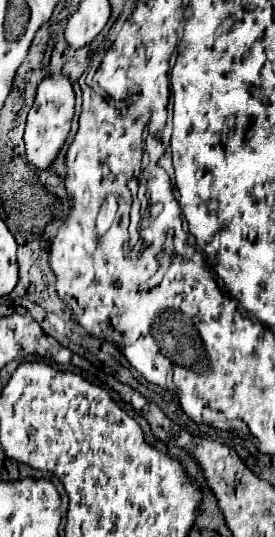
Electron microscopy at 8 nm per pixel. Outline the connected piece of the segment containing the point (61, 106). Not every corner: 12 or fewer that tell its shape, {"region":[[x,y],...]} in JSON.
{"region":[[68,77],[40,83],[26,121],[26,161],[46,171],[64,147],[74,91]]}

